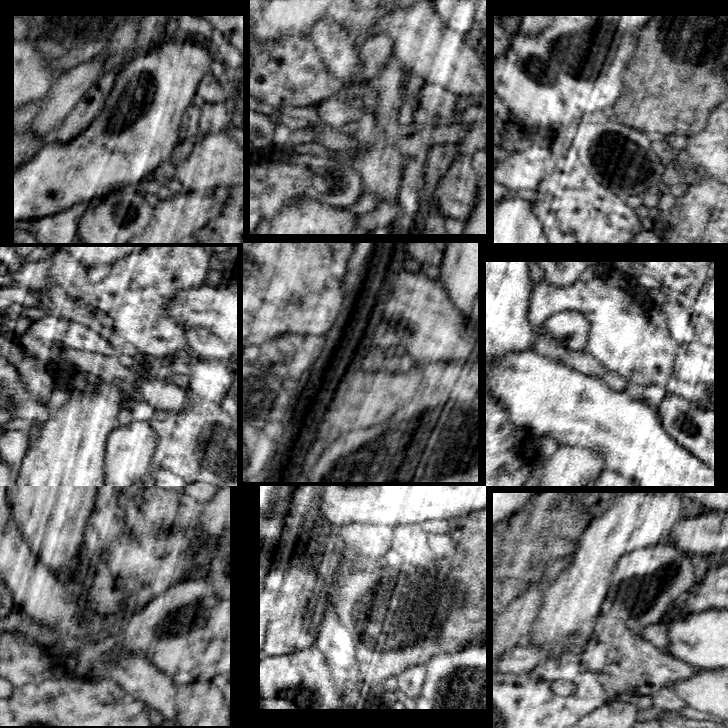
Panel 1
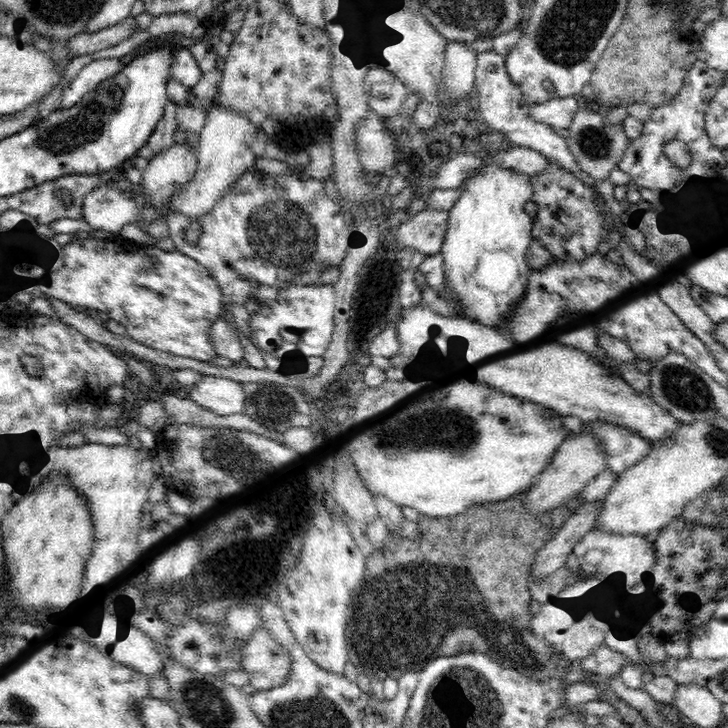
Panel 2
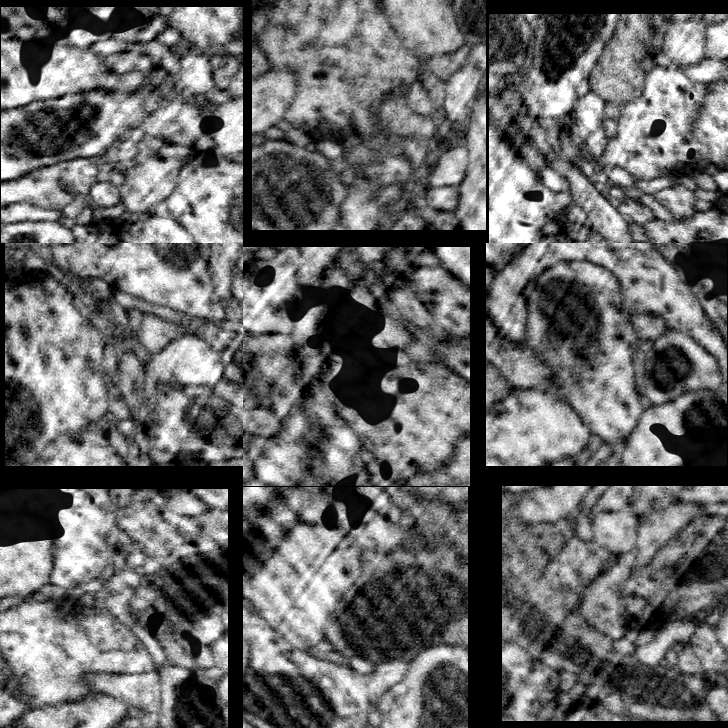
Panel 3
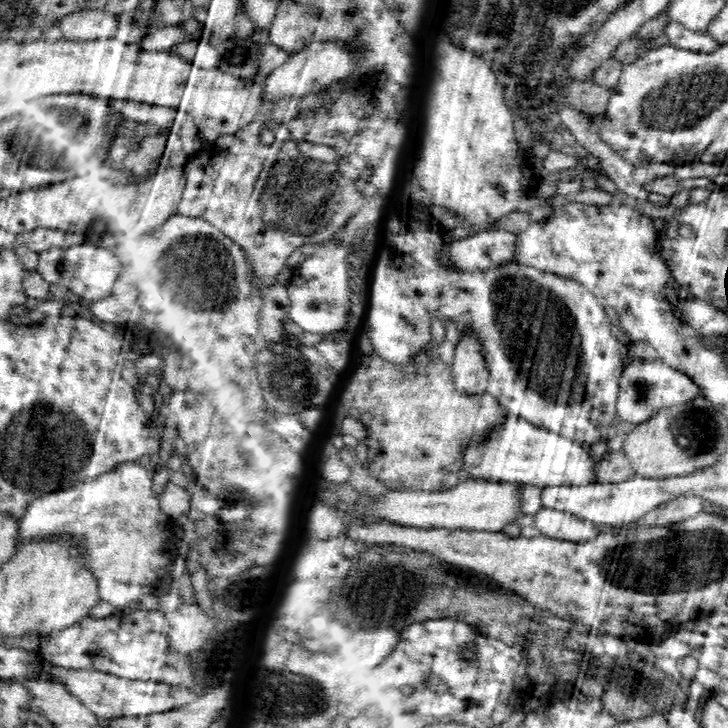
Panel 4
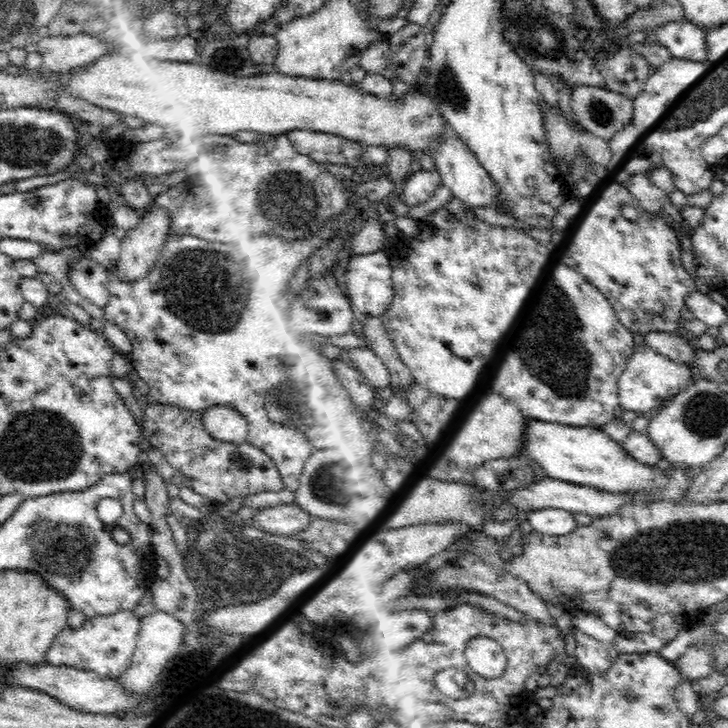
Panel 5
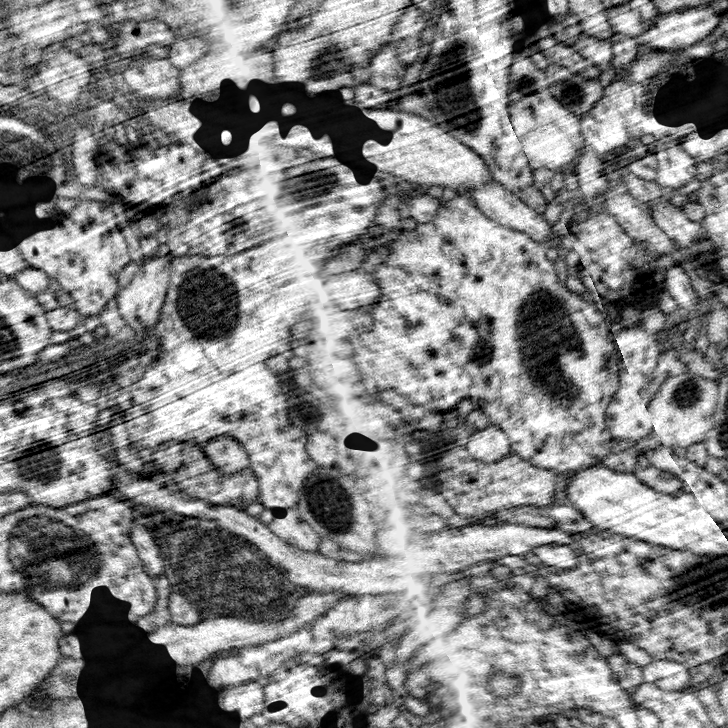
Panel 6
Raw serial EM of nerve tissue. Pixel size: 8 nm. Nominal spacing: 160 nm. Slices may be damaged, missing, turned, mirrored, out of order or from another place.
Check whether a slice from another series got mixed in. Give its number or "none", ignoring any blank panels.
none

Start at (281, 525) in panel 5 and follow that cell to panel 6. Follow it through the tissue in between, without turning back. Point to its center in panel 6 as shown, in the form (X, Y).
(290, 527)

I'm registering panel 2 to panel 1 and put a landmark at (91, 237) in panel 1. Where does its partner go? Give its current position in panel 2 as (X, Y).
(80, 216)

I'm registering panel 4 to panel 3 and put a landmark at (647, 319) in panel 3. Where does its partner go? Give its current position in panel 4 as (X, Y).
(622, 347)

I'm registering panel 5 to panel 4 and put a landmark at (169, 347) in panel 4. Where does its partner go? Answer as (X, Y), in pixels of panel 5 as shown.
(157, 352)

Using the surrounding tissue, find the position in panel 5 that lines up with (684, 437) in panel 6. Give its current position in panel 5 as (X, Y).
(710, 445)

